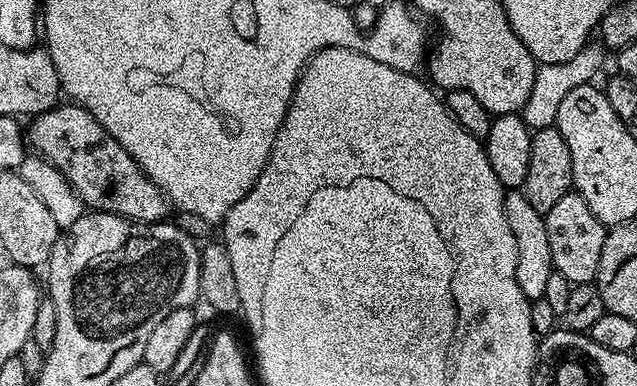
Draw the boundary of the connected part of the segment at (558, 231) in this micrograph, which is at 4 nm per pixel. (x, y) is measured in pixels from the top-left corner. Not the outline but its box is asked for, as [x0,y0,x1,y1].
[544,192,608,284]

